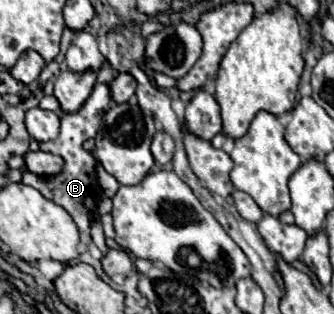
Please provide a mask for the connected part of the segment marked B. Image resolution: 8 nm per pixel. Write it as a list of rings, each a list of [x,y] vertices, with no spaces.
[[[96,83],[92,95],[90,95],[88,101],[82,105],[82,109],[76,111],[76,113],[68,113],[68,115],[62,117],[60,135],[58,135],[56,139],[52,139],[52,141],[40,143],[40,149],[42,149],[42,151],[50,151],[50,153],[60,155],[60,157],[64,159],[64,167],[62,167],[60,173],[50,175],[50,177],[40,177],[40,175],[32,175],[30,171],[24,171],[24,175],[22,175],[22,183],[24,183],[24,185],[36,187],[46,199],[62,205],[62,207],[70,213],[70,217],[72,217],[74,223],[78,225],[80,239],[84,241],[84,245],[92,243],[92,237],[90,237],[92,207],[98,203],[98,197],[100,197],[100,187],[98,187],[98,179],[96,179],[98,159],[94,157],[92,151],[84,149],[84,141],[96,137],[96,133],[98,133],[98,129],[100,129],[100,123],[102,123],[102,117],[104,117],[104,111],[108,109],[108,99],[110,99],[110,89],[108,89],[108,85]]]

